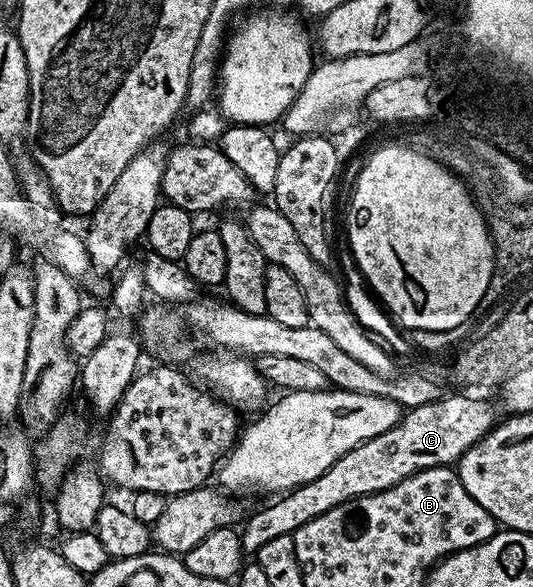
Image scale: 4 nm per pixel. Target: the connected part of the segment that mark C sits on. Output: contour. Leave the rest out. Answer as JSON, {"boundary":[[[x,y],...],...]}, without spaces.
{"boundary":[[[453,394],[444,395],[425,406],[408,409],[389,430],[347,451],[321,478],[290,489],[274,499],[277,501],[263,507],[251,518],[249,516],[243,529],[244,551],[256,553],[270,539],[292,535],[305,522],[353,497],[391,489],[397,482],[404,481],[422,469],[458,463],[465,450],[493,429],[497,417],[487,401],[473,398],[471,394]]]}

